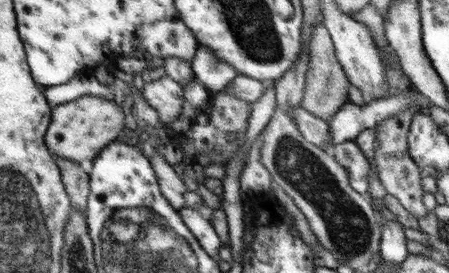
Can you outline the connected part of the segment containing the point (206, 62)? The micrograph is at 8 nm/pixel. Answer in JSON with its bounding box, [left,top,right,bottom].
[190,44,240,92]

